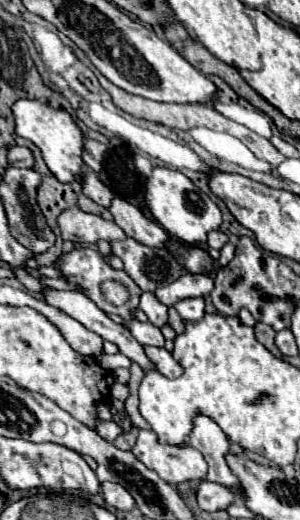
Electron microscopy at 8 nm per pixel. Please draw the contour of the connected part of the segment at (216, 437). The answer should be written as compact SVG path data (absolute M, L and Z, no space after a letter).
M197 417L189 445L203 453L209 465L209 471L205 475L207 481L227 487L235 497L243 497L241 483L225 461L225 457L229 455L229 439L215 421L209 421L209 417Z

